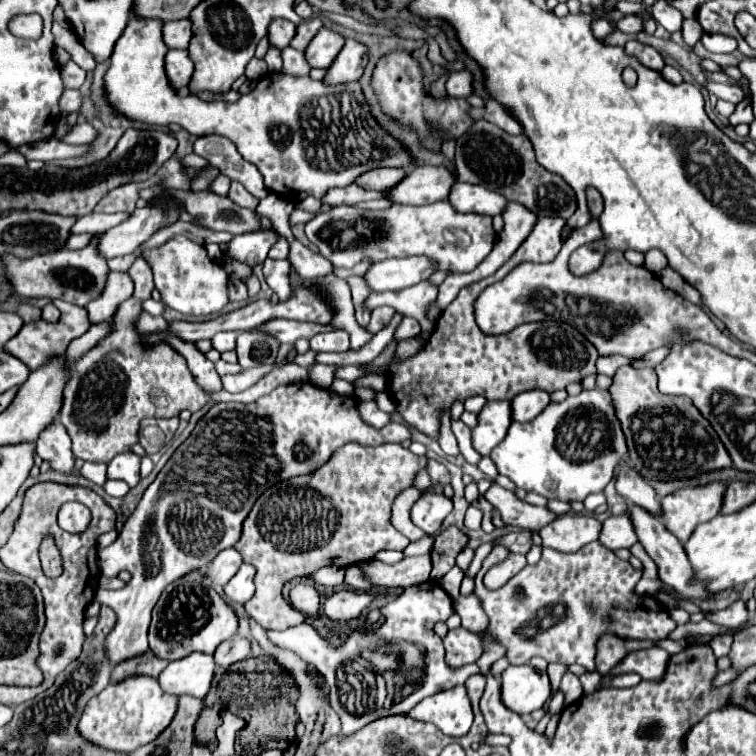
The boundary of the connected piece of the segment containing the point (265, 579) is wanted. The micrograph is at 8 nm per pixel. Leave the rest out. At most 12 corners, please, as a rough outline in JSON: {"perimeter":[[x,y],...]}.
{"perimeter":[[342,446],[270,486],[234,544],[256,568],[246,614],[304,616],[284,582],[404,550],[394,498],[426,456]]}

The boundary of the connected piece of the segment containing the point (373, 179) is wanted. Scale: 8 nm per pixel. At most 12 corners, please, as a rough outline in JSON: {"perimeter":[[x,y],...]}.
{"perimeter":[[376,168],[356,178],[366,190],[390,190],[404,168]]}

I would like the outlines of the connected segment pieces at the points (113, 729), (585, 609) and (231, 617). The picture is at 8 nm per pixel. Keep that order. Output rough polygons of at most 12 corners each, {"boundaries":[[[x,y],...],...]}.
{"boundaries":[[[154,678],[108,684],[78,722],[92,746],[134,752],[174,718]],[[592,542],[546,548],[474,594],[510,664],[594,668],[600,634],[654,640],[676,622],[642,572]],[[194,570],[152,612],[164,660],[212,654],[238,628],[234,610]]]}

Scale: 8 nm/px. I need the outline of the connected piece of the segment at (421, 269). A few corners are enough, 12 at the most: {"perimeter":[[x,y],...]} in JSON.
{"perimeter":[[392,258],[364,274],[370,292],[404,290],[434,270],[428,258]]}

